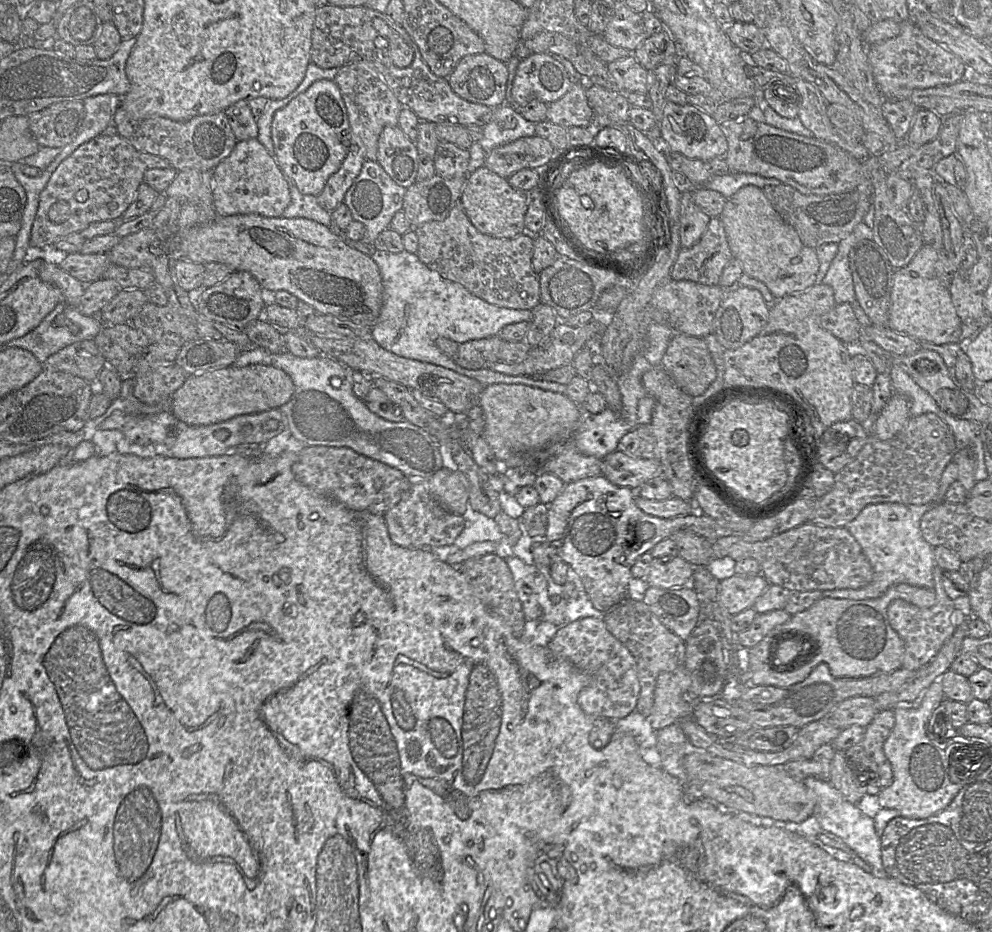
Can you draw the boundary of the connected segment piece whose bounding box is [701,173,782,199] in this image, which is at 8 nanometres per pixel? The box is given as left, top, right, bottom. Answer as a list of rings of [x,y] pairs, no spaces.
[[[725,173],[723,175],[713,175],[701,187],[715,190],[728,199],[739,189],[747,185],[754,185],[763,189],[766,186],[778,186],[780,184],[782,184],[782,182],[776,178],[767,178],[758,174]]]

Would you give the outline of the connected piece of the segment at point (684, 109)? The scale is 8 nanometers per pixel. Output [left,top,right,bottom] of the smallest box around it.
[660,101,728,161]

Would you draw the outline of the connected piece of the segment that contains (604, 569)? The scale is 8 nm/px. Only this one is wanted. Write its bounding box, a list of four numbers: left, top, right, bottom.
[545,475,734,612]

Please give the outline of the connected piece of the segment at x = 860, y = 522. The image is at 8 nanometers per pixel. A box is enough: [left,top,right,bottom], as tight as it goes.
[824,502,938,599]

